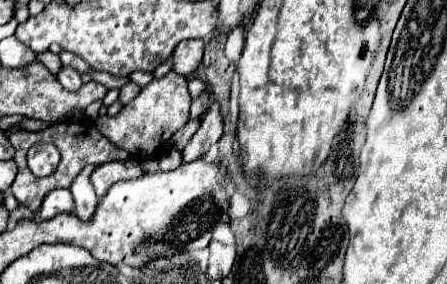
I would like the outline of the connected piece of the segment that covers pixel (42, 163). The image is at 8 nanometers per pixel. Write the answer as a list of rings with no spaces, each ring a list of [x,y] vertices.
[[[36,143],[27,154],[27,165],[34,176],[50,176],[58,166],[61,155],[53,144]]]

